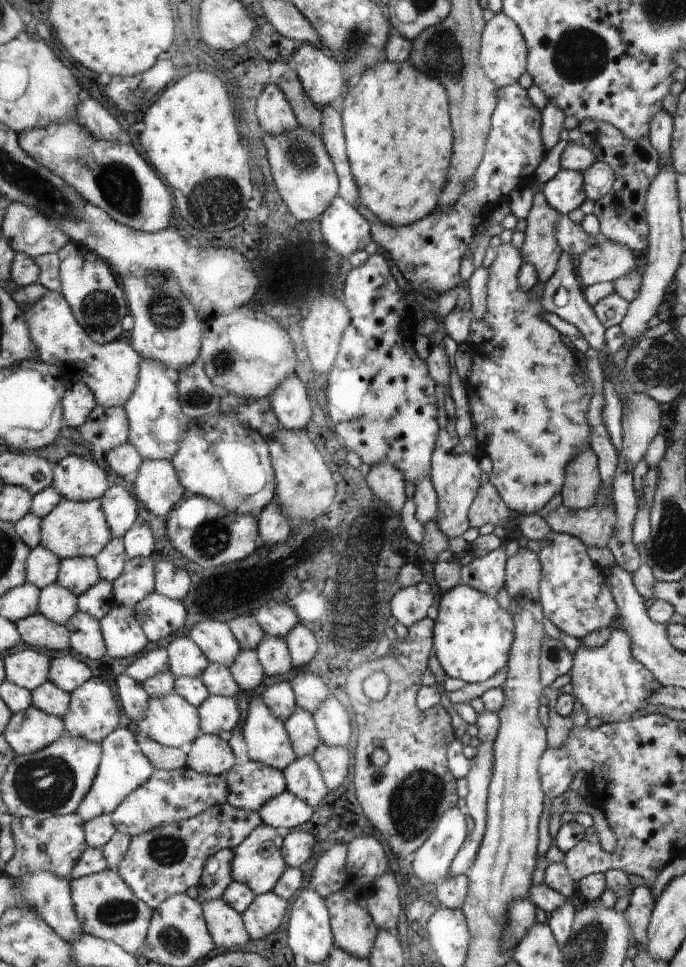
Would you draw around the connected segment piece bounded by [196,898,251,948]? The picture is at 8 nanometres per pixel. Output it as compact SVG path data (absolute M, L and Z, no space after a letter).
M199 898L196 900L204 908L204 916L216 947L236 948L244 946L251 940L243 917L223 898L209 901L202 901Z

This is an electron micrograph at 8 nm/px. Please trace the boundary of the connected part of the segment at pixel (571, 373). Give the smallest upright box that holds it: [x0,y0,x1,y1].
[466,244,591,515]

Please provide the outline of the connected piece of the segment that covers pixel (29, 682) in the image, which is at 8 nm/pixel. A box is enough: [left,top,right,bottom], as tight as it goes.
[5,650,50,691]

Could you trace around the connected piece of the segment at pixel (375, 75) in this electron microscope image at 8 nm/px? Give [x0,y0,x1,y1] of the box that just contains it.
[342,62,452,227]

